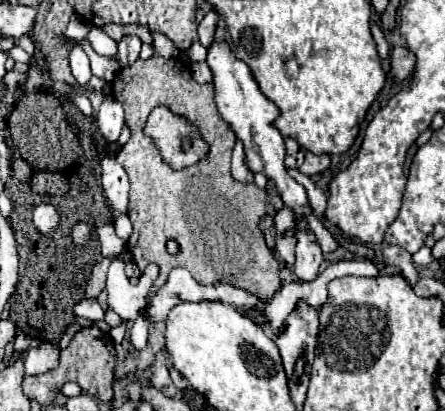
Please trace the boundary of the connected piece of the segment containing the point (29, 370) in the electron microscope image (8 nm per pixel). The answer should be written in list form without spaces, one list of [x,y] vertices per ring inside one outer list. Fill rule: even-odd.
[[[40,342],[40,346],[32,348],[28,352],[28,356],[24,358],[24,368],[26,374],[44,374],[48,370],[54,370],[58,366],[58,358],[60,358],[60,348],[50,344],[50,342]]]

